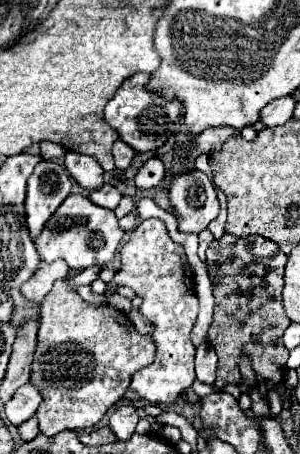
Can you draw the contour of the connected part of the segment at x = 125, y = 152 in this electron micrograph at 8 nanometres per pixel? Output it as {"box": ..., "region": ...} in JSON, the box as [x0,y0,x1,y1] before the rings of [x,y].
{"box":[112,141,134,169],"region":[[[116,141],[114,147],[112,147],[112,155],[114,155],[114,161],[116,161],[116,167],[118,169],[126,169],[134,157],[134,149],[130,149],[124,141]]]}

